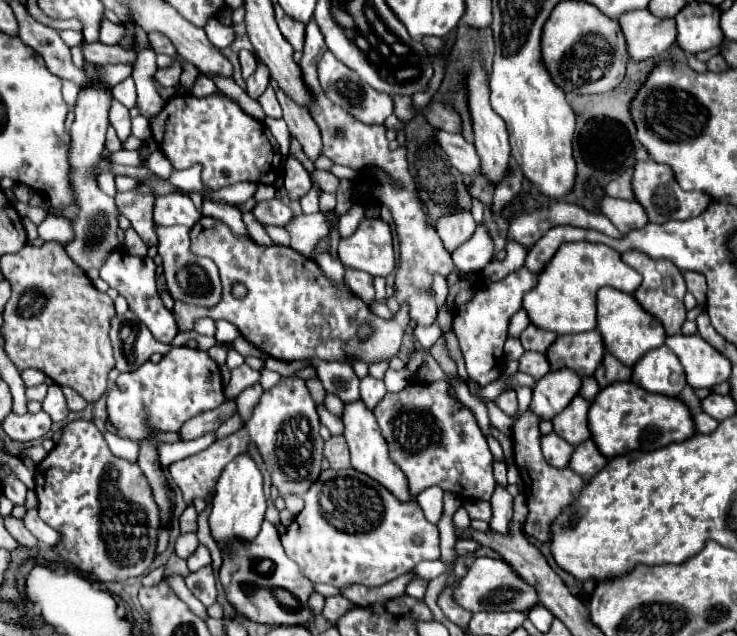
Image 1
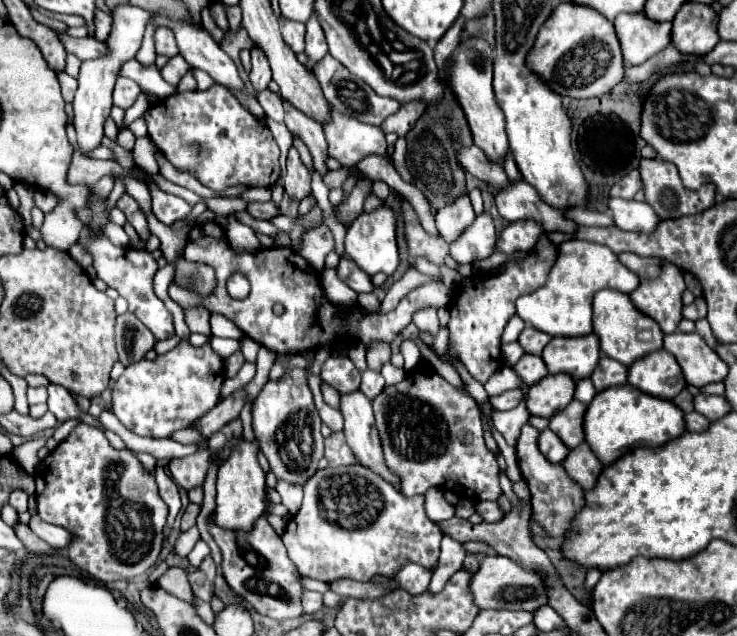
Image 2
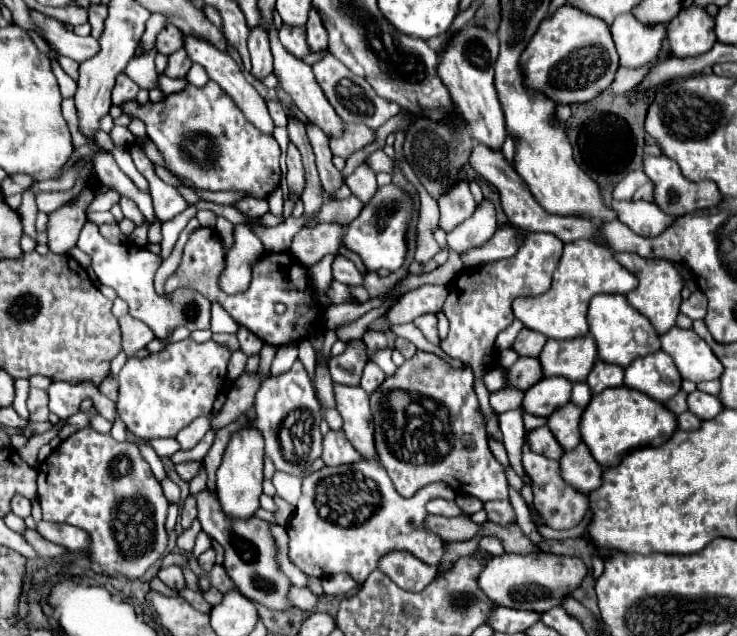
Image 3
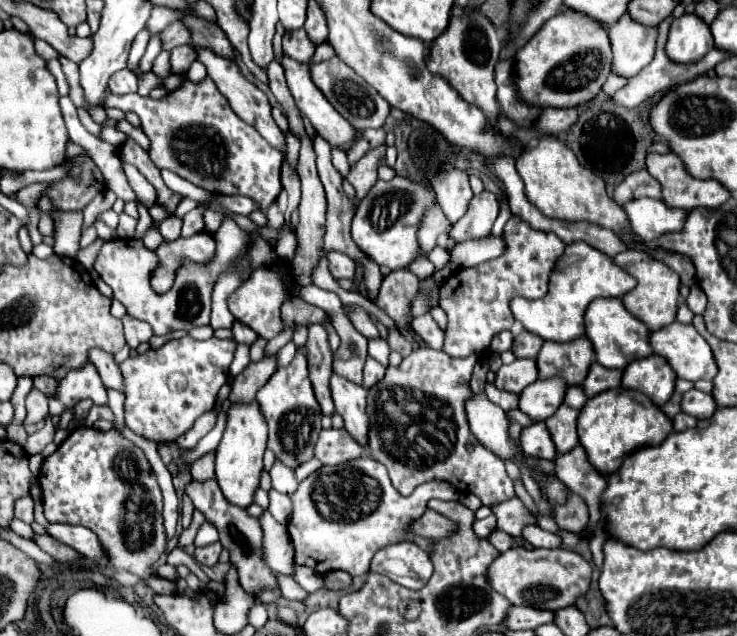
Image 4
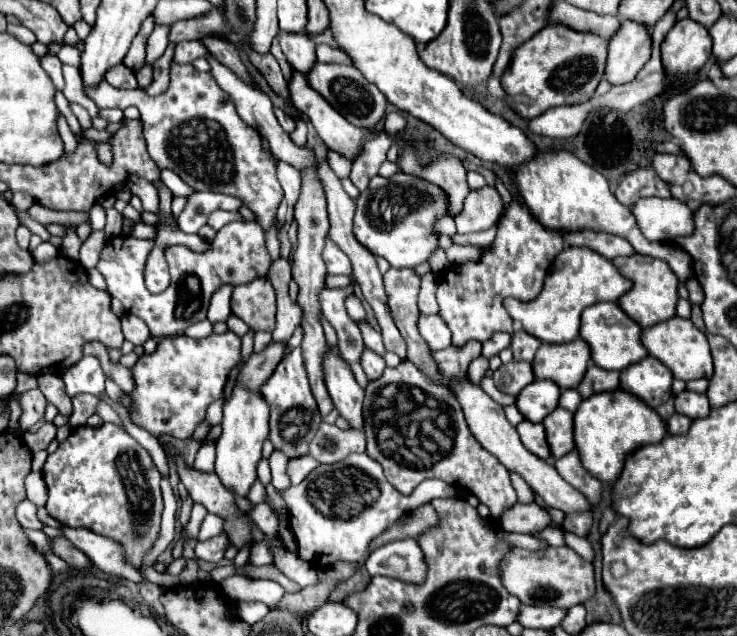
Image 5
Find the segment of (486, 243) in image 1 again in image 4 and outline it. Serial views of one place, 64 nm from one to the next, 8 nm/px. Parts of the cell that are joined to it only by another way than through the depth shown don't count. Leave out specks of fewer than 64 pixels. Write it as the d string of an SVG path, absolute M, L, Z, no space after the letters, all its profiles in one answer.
M482 192L474 196L474 200L470 202L470 212L466 212L466 216L452 226L448 236L456 244L466 240L482 240L490 236L496 216L498 216L496 196L492 192Z

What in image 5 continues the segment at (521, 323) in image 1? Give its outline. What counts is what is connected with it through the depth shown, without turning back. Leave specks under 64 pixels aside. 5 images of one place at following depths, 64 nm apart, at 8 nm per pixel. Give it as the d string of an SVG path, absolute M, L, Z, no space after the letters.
M496 332L496 334L482 346L482 354L484 354L486 358L500 354L504 348L510 346L510 338L512 338L512 336L510 336L508 332Z

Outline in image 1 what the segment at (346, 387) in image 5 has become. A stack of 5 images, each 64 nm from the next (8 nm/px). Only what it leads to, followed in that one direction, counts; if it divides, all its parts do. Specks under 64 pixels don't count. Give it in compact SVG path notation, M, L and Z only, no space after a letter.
M352 402L352 404L346 404L344 408L344 416L342 416L342 422L344 422L344 438L346 438L346 444L350 448L350 464L352 468L356 468L358 472L366 474L366 476L372 476L374 480L378 480L384 488L388 488L400 502L408 502L408 500L414 500L410 496L410 488L408 488L408 478L402 474L400 466L396 466L388 454L388 444L378 428L378 422L374 418L374 414L362 406L362 402Z

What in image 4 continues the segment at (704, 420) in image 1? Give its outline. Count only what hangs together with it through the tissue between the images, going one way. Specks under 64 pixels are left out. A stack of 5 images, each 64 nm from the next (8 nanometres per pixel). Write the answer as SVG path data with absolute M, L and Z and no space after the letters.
M680 412L680 414L674 416L674 430L676 430L676 432L682 432L682 430L694 428L694 426L696 426L696 418L694 418L694 416L684 414L684 412Z

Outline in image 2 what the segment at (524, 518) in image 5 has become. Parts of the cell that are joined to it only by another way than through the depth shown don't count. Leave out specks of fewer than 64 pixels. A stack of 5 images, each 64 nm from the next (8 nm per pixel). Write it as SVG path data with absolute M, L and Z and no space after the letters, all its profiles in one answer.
M474 502L474 508L486 522L502 520L502 510L498 508L496 502Z

